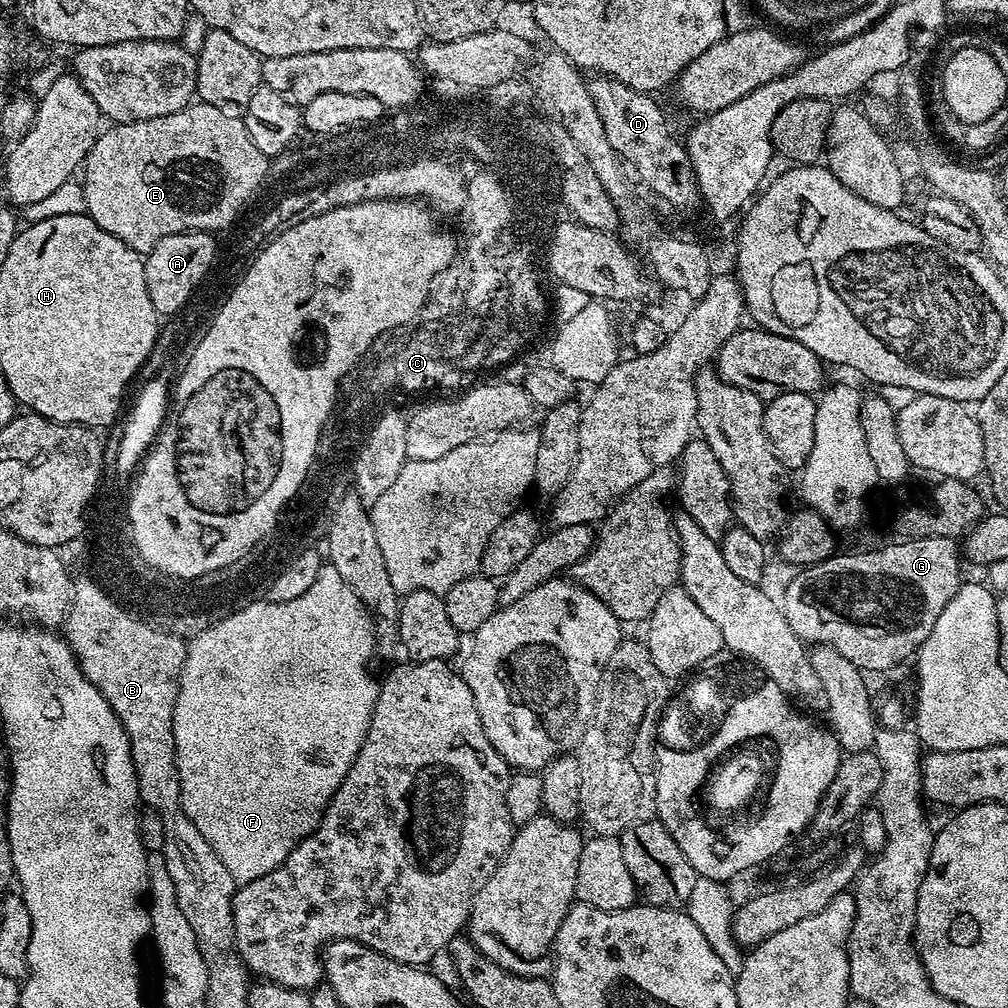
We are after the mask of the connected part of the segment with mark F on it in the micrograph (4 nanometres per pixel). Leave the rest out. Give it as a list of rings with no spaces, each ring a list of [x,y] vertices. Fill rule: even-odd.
[[[316,580],[314,586],[310,586],[310,590],[302,594],[302,598],[294,598],[290,602],[274,604],[268,600],[255,601],[242,611],[230,614],[230,618],[222,618],[222,622],[202,630],[202,634],[187,641],[188,653],[182,666],[172,723],[180,779],[180,805],[186,818],[190,818],[190,822],[194,822],[198,830],[202,830],[206,842],[214,846],[214,854],[222,858],[222,866],[230,870],[230,878],[234,878],[237,886],[254,882],[254,878],[262,878],[262,874],[270,874],[270,870],[274,870],[292,853],[299,840],[304,840],[320,826],[324,807],[332,801],[332,795],[350,770],[372,721],[372,711],[380,693],[378,680],[368,673],[368,663],[371,662],[376,648],[378,649],[374,620],[368,614],[360,616],[359,607],[328,608],[326,580]]]

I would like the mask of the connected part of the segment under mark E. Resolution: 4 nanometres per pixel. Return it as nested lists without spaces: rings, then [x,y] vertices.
[[[193,102],[187,108],[178,110],[178,114],[166,114],[162,118],[150,118],[129,124],[112,124],[109,129],[109,132],[107,130],[100,132],[93,148],[83,160],[82,173],[84,172],[84,177],[82,177],[82,183],[88,207],[86,215],[95,224],[102,226],[102,230],[114,234],[114,238],[118,238],[123,244],[130,246],[130,250],[141,254],[148,253],[154,245],[162,242],[162,238],[174,235],[177,228],[189,226],[192,228],[214,228],[217,225],[227,224],[228,220],[232,219],[233,212],[236,212],[237,205],[244,200],[245,196],[248,196],[252,188],[255,188],[256,182],[260,180],[260,175],[266,174],[270,161],[269,157],[262,154],[262,150],[258,150],[258,146],[254,146],[240,116],[231,116],[229,112],[223,112],[218,106],[203,102]]]

